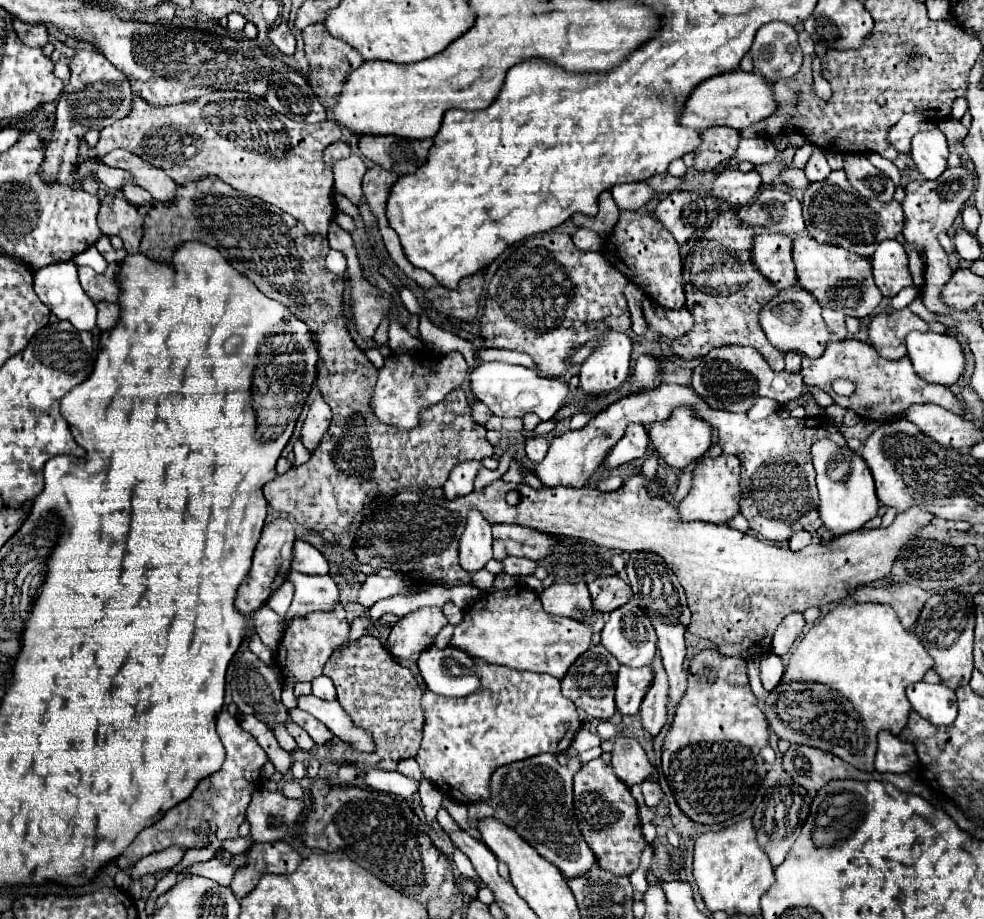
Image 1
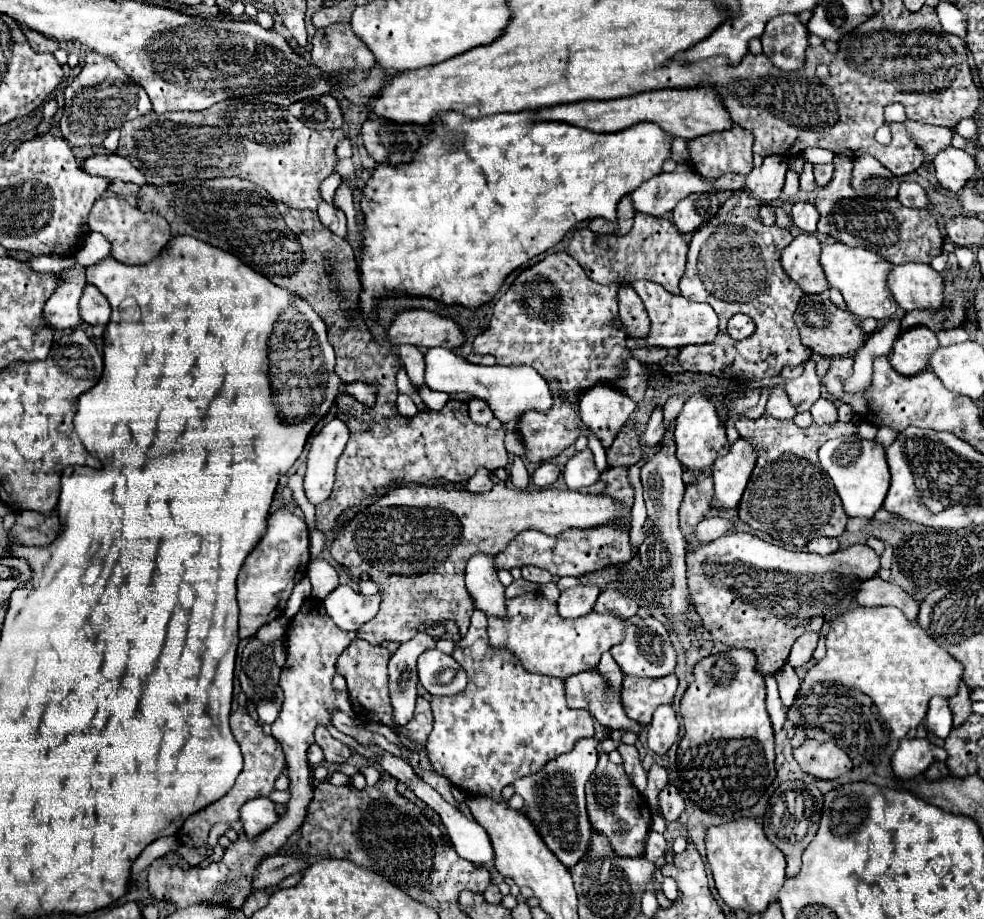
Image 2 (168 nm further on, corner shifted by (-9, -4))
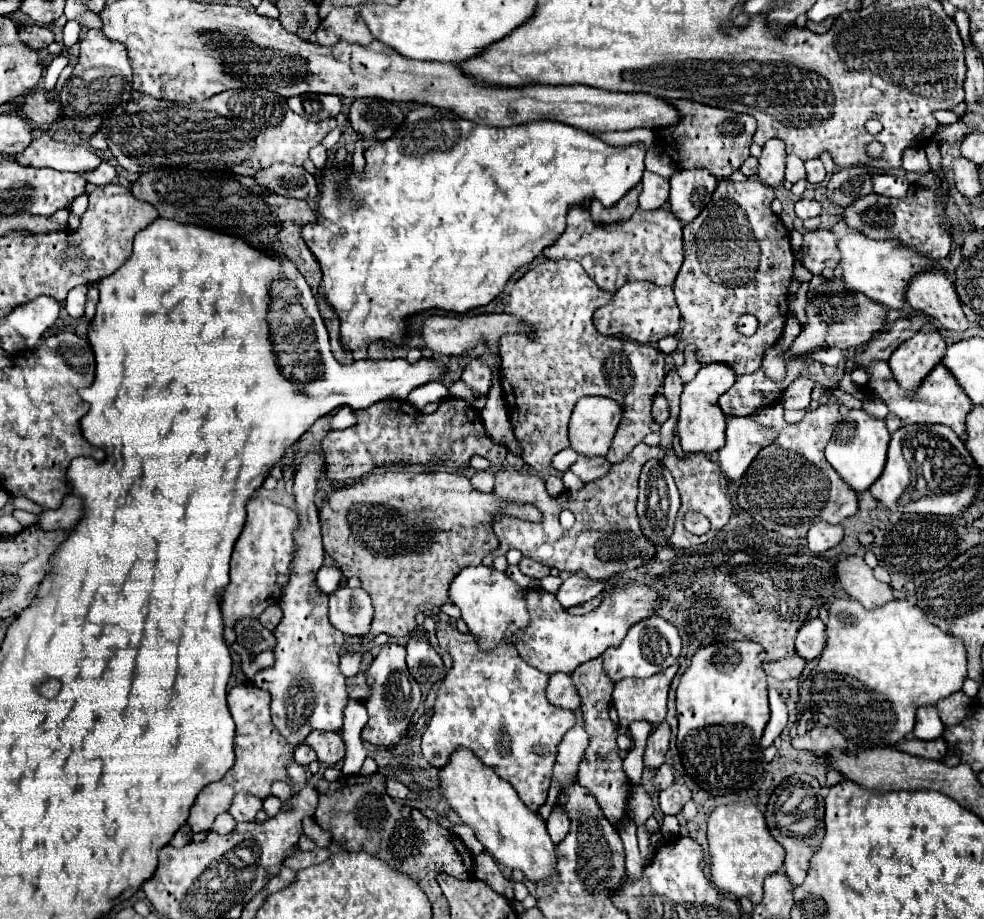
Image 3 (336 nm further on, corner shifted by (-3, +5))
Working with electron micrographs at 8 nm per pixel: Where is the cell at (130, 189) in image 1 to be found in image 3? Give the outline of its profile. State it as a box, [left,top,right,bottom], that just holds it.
[82,162,116,186]

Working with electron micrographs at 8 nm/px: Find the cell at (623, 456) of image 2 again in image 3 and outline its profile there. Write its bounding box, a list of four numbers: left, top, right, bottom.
[500,260,664,476]

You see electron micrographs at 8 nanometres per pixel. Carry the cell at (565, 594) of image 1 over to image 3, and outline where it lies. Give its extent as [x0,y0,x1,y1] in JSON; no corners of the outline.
[556,576,604,608]

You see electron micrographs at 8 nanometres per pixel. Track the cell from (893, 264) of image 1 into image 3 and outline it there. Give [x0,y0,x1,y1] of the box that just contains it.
[906,270,968,332]

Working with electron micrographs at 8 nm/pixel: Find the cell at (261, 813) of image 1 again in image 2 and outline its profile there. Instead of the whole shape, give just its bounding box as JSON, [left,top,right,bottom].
[240,797,280,839]

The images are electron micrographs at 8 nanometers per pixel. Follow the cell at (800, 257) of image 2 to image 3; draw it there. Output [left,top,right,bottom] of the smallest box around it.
[802,230,840,274]

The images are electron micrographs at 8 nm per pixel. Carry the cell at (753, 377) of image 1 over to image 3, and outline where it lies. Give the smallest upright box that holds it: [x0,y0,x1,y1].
[782,376,814,410]

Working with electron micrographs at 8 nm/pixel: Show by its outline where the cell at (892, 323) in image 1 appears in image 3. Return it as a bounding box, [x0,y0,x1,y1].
[888,332,946,392]

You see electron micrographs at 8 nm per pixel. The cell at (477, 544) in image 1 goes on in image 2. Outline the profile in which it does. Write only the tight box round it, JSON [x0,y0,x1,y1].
[466,553,506,617]

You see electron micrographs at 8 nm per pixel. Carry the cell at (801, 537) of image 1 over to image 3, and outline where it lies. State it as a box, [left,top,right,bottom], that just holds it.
[808,522,844,554]

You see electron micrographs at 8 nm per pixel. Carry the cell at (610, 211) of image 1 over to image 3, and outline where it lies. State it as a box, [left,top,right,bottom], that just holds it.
[590,184,640,224]

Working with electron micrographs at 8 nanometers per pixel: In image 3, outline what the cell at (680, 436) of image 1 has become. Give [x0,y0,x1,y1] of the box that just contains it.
[676,364,736,454]

